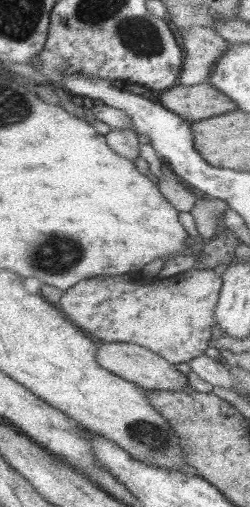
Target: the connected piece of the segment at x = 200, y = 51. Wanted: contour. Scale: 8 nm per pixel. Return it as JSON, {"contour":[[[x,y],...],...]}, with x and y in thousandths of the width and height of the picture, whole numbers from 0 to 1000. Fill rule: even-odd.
{"contour":[[[812,51],[732,59],[728,83],[744,108],[728,126],[728,142],[716,146],[724,170],[828,164],[872,112],[920,89],[860,61]]]}

